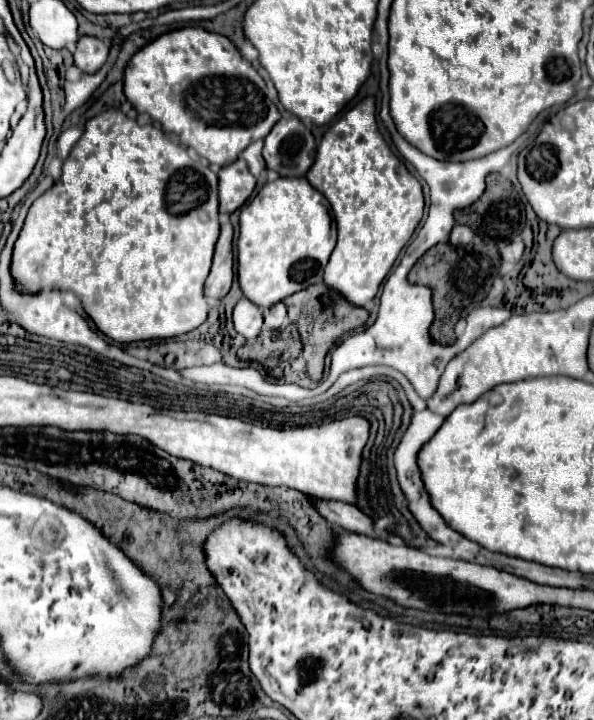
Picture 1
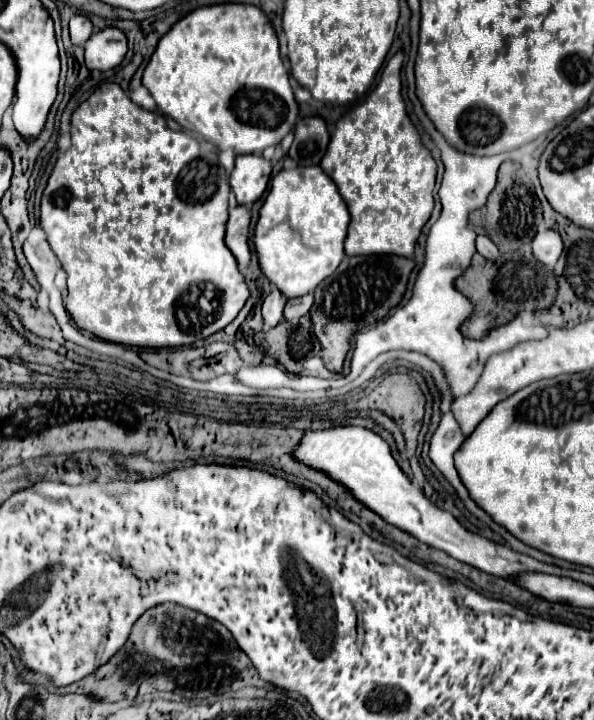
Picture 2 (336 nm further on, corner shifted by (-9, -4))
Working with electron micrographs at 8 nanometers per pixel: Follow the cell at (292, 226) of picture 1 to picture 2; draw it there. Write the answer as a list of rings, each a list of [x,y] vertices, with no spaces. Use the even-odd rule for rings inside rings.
[[[297,166],[291,170],[281,170],[271,180],[271,188],[267,192],[263,208],[259,210],[259,222],[255,226],[255,248],[263,274],[287,298],[313,292],[341,264],[345,256],[343,242],[347,236],[349,222],[347,205],[339,194],[337,185],[327,174],[323,174],[321,166]]]

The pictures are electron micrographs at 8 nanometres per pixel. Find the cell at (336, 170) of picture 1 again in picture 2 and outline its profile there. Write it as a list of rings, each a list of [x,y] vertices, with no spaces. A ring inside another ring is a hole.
[[[403,50],[387,60],[379,84],[337,120],[327,154],[321,160],[321,168],[327,176],[333,178],[339,194],[343,196],[351,212],[349,234],[345,238],[345,254],[349,256],[379,252],[413,256],[413,248],[421,234],[421,228],[433,212],[433,186],[437,176],[437,164],[431,152],[421,144],[421,136],[407,116],[405,100],[401,96],[401,64]]]

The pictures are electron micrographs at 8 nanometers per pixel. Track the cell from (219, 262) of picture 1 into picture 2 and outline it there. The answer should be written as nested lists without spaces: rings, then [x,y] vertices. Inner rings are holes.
[[[235,206],[229,210],[227,222],[227,246],[239,260],[239,268],[247,268],[251,262],[251,246],[249,246],[249,224],[251,212],[245,206]]]

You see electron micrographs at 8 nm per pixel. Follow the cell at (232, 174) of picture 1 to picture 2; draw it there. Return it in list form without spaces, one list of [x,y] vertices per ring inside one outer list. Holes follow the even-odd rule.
[[[247,154],[237,156],[235,170],[229,176],[229,184],[235,192],[235,198],[239,204],[251,204],[257,202],[271,176],[271,162],[267,162],[261,154]]]

